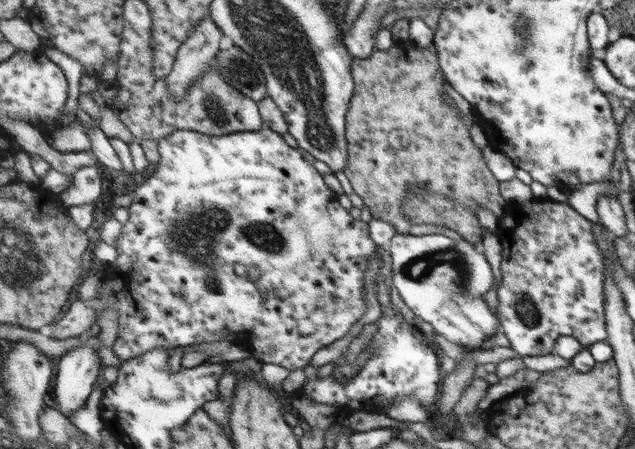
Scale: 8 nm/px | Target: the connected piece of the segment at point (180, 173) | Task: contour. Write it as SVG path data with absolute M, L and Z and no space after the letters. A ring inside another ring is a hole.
M264 125L263 129L260 131L242 131L242 132L234 132L230 135L223 135L223 136L215 136L215 135L208 135L199 131L188 131L188 130L178 130L175 131L170 137L164 138L159 143L159 151L160 151L160 162L158 163L159 166L155 171L154 175L139 186L134 192L134 201L131 207L129 208L130 219L125 223L121 235L118 238L118 253L119 257L117 258L116 262L110 265L110 269L114 269L114 271L110 271L108 275L105 277L106 282L102 286L101 295L98 299L94 300L94 305L96 305L95 309L97 310L97 315L102 317L104 313L108 310L113 310L118 312L119 314L119 329L120 333L117 338L116 343L113 345L113 350L119 356L119 359L122 361L130 360L140 355L156 349L163 349L166 347L167 349L170 348L179 348L179 347L186 347L186 346L194 346L195 344L206 344L210 342L222 342L226 340L230 340L231 337L236 337L236 341L238 339L247 339L248 345L252 343L256 343L258 347L260 347L260 351L258 351L258 355L256 359L263 364L272 363L275 365L280 365L285 369L288 369L290 372L296 371L298 369L305 369L313 358L313 355L319 349L324 349L330 344L334 343L335 341L343 338L350 330L350 328L360 321L362 317L364 317L364 313L366 313L366 309L368 307L367 293L366 293L366 282L364 282L364 277L366 277L366 271L368 271L368 263L372 261L372 259L380 258L380 263L384 263L382 260L382 256L378 252L378 247L380 246L371 238L370 234L370 227L369 224L364 223L362 220L355 219L346 209L342 209L340 207L340 203L336 201L336 195L324 185L324 181L322 181L322 177L320 177L320 173L314 169L314 158L311 152L306 151L305 149L294 149L294 147L290 147L278 133L274 133L271 128L268 128ZM236 263L240 263L240 265L246 265L246 267L256 267L256 269L260 270L260 278L252 279L248 274L246 275L238 275L234 270L234 265Z

